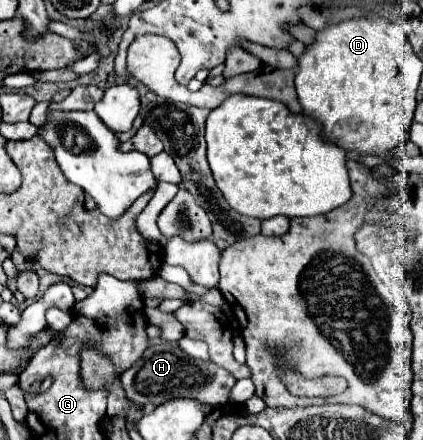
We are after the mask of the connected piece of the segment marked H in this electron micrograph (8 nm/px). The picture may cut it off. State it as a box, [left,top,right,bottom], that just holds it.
[121,341,235,407]

